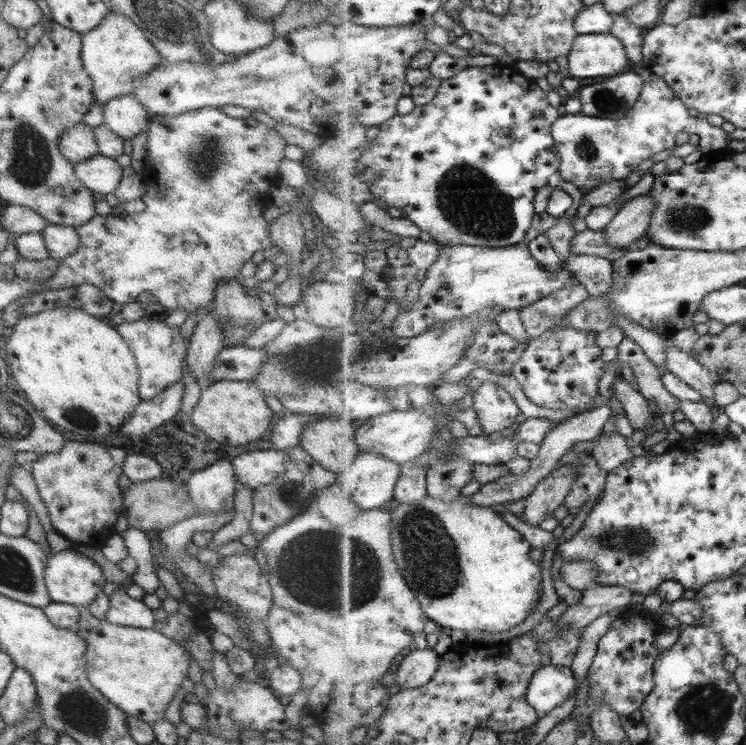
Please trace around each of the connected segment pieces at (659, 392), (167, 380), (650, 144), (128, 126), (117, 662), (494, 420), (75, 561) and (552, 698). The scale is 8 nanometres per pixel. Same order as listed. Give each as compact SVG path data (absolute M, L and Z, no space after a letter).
M627 336L618 348L616 359L618 362L617 369L620 373L622 366L629 366L633 371L637 380L638 391L644 393L648 400L651 399L658 405L657 414L659 416L666 412L673 414L676 410L680 410L678 408L680 399L666 388L663 382L664 374L658 370L658 366L648 357L640 343Z
M147 317L134 320L134 322L124 321L114 326L136 357L139 371L139 394L142 401L152 400L168 386L181 380L182 364L188 354L191 338L186 339L180 332L180 328L168 326L165 320Z
M654 74L646 81L636 108L623 119L605 119L573 112L564 113L556 121L553 134L563 162L559 179L573 182L582 194L588 194L604 182L618 180L620 184L626 183L644 160L650 160L658 152L674 149L678 145L678 135L684 131L700 136L705 158L711 153L730 148L730 127L726 124L714 126L706 119L692 117L690 107L677 95L670 83L664 77Z
M132 94L118 96L104 105L104 123L128 140L149 129L153 115Z
M105 619L100 621L97 628L92 629L86 637L86 672L95 688L108 698L116 707L128 716L153 725L158 720L165 719L165 711L171 704L176 691L182 687L184 678L188 677L190 654L180 643L168 638L165 634L154 629L143 629L134 626L122 626L110 623Z
M482 382L474 392L474 406L480 424L489 436L510 433L508 426L522 414L514 396L496 382Z
M71 548L51 553L44 574L46 574L46 588L52 602L72 604L79 608L89 606L107 583L98 563Z
M545 666L534 674L528 700L544 718L554 708L562 706L578 688L576 672L569 666Z

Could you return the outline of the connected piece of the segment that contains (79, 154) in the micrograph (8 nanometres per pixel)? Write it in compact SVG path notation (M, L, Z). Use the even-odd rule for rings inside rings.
M80 122L67 128L58 141L58 148L64 158L72 164L84 161L98 153L100 150L96 144L94 127Z

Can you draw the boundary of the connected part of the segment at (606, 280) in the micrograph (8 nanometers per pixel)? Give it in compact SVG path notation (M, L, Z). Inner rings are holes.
M571 252L564 261L564 268L572 272L573 278L589 288L591 296L609 296L614 287L614 263L602 256L589 256Z

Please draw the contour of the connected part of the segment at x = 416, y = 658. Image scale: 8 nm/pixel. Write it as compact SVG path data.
M434 649L407 652L396 677L400 690L417 689L430 684L438 674L442 662L443 655Z

